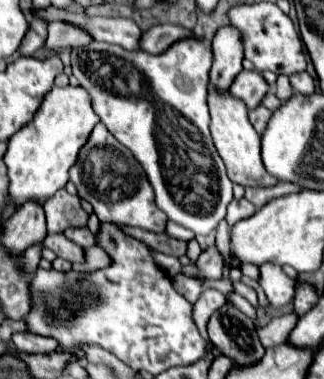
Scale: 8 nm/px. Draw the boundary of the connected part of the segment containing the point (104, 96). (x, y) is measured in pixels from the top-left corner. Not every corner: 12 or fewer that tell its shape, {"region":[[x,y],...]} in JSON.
{"region":[[91,42],[71,68],[169,220],[231,269],[211,42]]}

